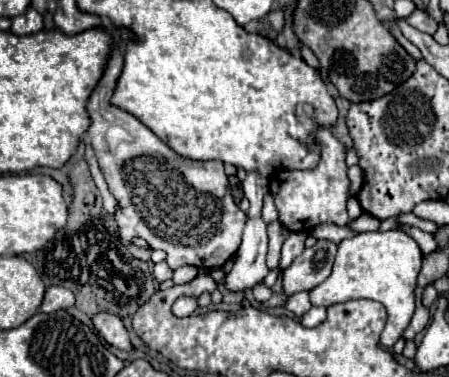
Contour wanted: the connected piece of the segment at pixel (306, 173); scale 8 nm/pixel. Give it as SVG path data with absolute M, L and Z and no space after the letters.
M320 128L316 138L322 146L320 164L314 170L292 170L278 172L270 178L270 194L278 208L278 220L290 232L308 232L318 224L330 222L336 226L348 224L346 200L348 200L348 176L346 176L346 148L338 142L328 128Z

